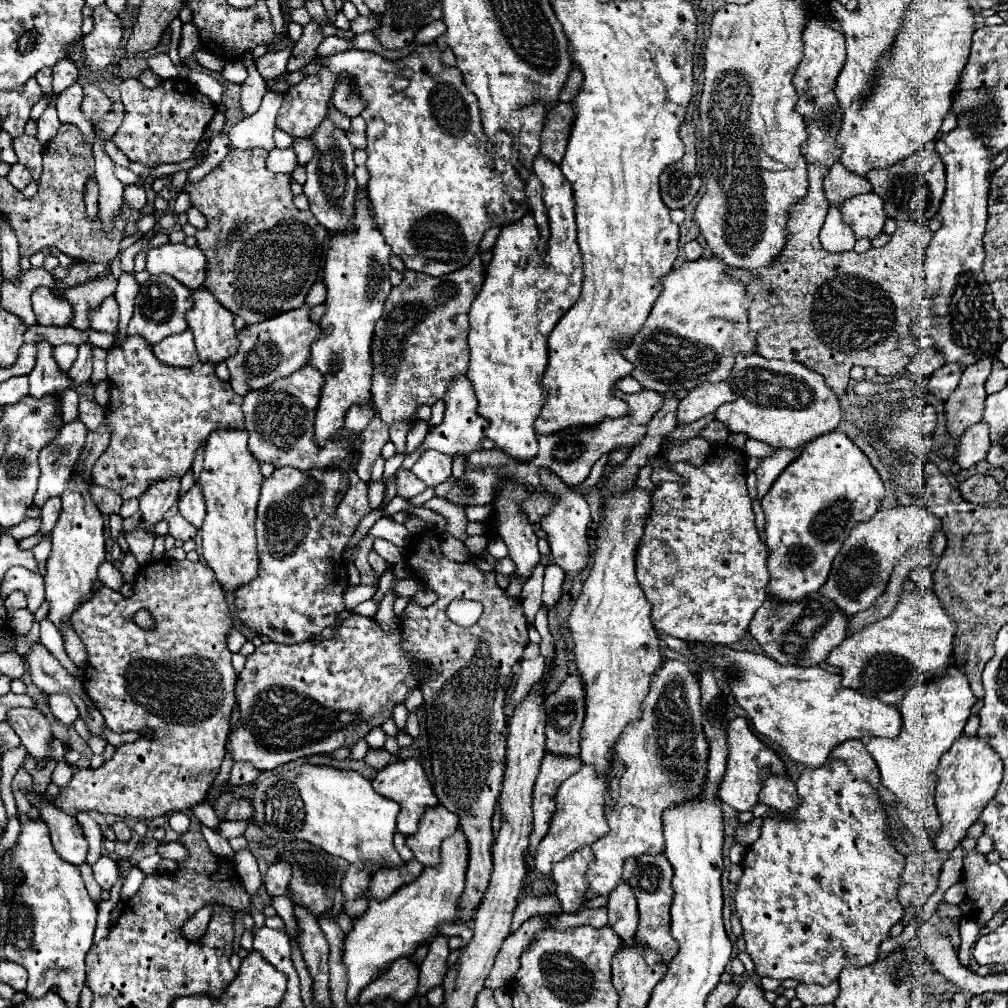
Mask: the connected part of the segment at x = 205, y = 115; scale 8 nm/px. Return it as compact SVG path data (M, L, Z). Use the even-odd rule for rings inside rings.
M126 79L120 83L120 95L126 115L112 141L130 161L138 161L146 167L192 159L196 143L216 113L214 103L202 93L194 95L186 79L168 79L156 89L146 89L138 79Z

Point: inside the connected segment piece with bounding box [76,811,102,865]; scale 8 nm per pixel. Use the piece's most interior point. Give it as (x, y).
(92, 832)

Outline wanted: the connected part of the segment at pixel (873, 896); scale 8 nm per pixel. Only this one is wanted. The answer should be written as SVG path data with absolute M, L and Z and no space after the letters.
M836 761L832 765L832 769L820 767L820 769L806 769L798 783L798 795L802 799L802 805L796 809L794 815L780 815L782 819L774 819L774 817L766 817L764 825L762 825L762 833L758 837L758 841L754 845L748 847L748 853L742 861L742 869L744 875L738 881L736 887L736 895L734 895L734 903L736 903L736 913L740 917L742 923L742 937L746 941L746 951L750 953L752 961L754 961L754 969L760 977L774 977L778 981L784 979L796 979L798 983L806 983L806 985L828 985L830 981L836 981L840 971L846 965L854 965L854 967L864 967L864 965L872 965L878 959L878 947L884 939L888 939L888 931L892 925L896 925L902 917L904 917L904 907L898 901L898 887L900 887L900 875L904 871L904 857L890 845L888 839L888 817L886 811L876 795L876 791L866 783L866 781L856 781L856 777L852 777L852 773L848 771L848 767L844 765L844 761Z

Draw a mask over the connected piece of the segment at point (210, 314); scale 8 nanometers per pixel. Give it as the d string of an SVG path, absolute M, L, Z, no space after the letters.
M206 289L194 291L194 307L192 307L192 311L186 313L186 321L188 321L190 331L194 333L198 359L202 363L218 365L238 351L240 343L238 343L236 329L234 329L234 315L228 313L228 309L224 309L210 291L206 291Z

